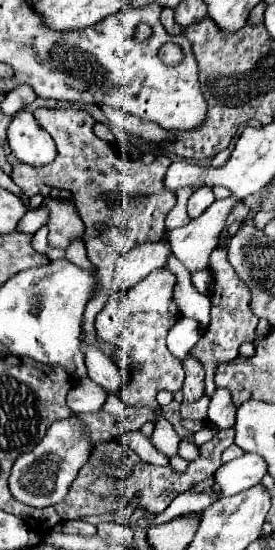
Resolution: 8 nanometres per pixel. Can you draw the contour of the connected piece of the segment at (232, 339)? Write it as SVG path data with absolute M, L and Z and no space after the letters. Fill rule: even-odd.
M219 246L211 253L209 267L213 274L213 294L211 294L211 324L203 332L201 340L193 348L193 354L201 360L207 376L205 376L205 386L207 394L215 390L215 372L217 366L223 362L231 362L239 356L239 346L243 342L253 342L255 340L255 330L259 324L259 318L249 310L249 292L245 292L245 283L237 280L237 274L229 266L227 251L224 246Z

